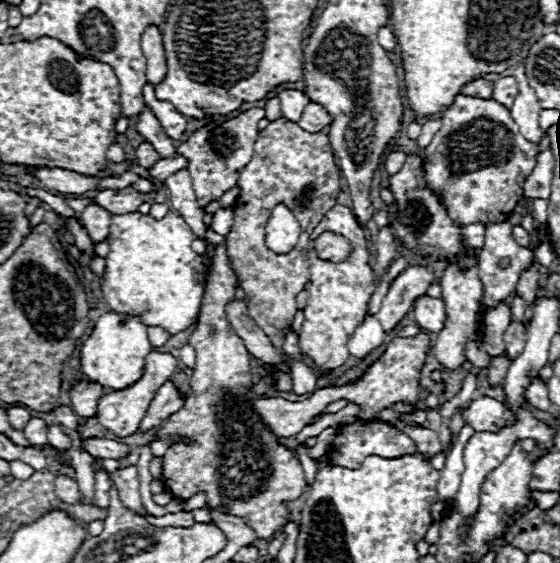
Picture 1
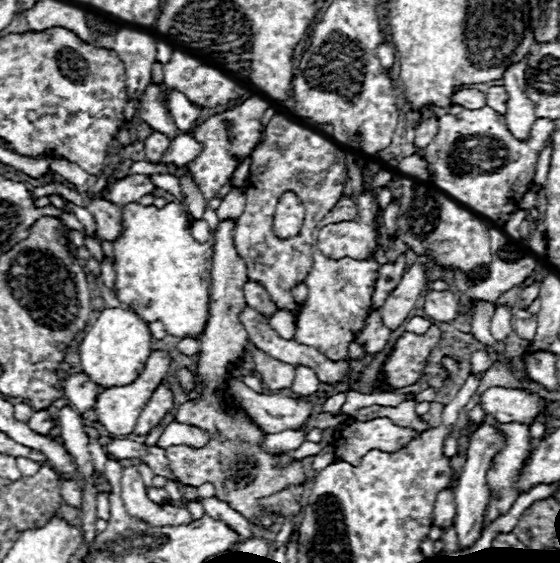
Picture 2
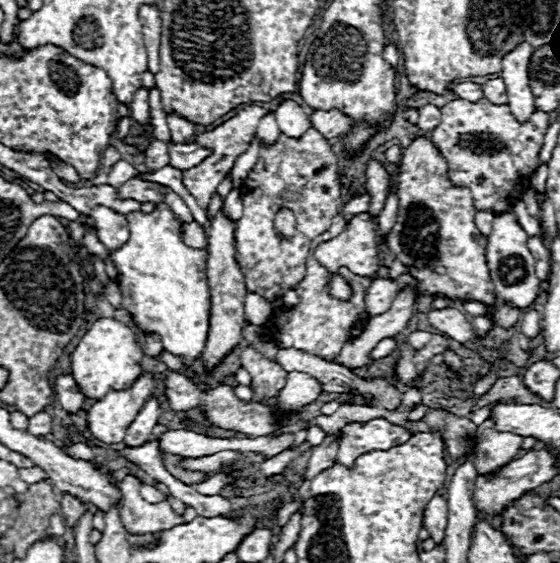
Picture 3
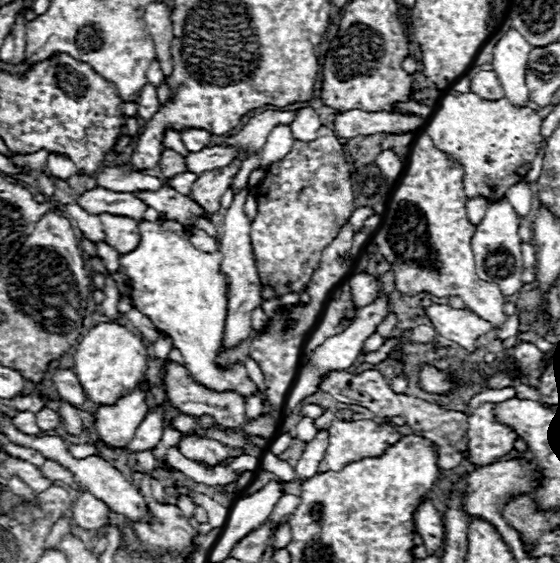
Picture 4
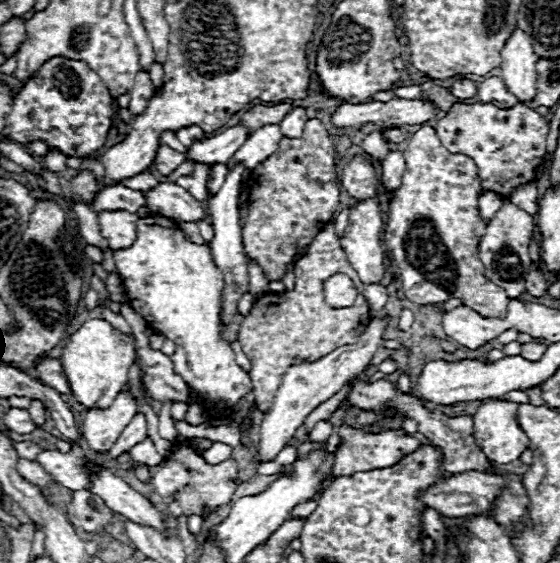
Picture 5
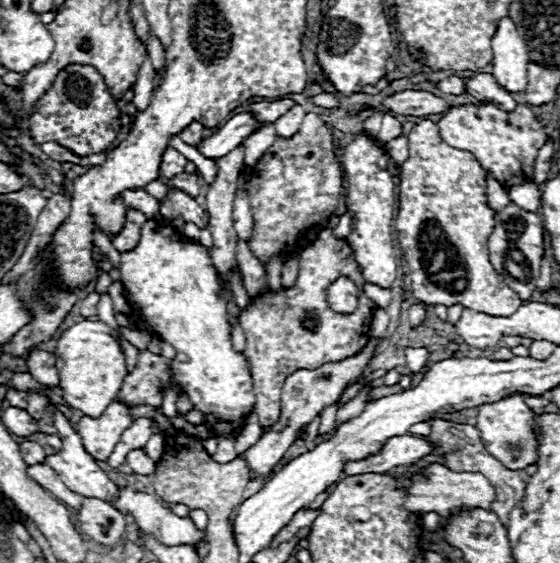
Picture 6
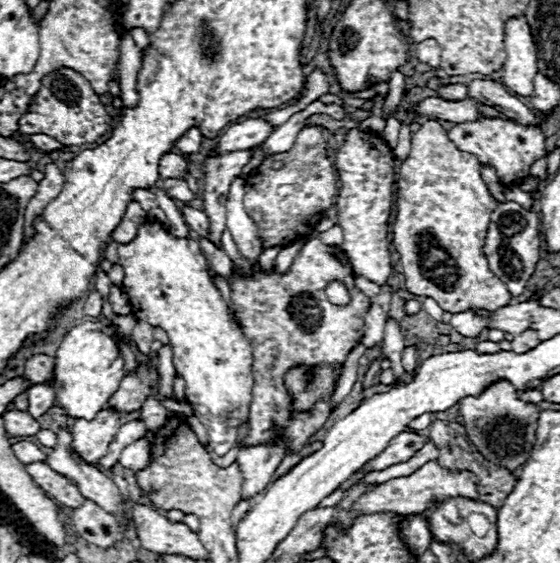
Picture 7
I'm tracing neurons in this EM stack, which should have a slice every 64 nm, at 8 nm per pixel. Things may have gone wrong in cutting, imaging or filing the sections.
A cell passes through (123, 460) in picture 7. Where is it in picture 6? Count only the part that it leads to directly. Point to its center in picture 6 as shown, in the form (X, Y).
(141, 464)

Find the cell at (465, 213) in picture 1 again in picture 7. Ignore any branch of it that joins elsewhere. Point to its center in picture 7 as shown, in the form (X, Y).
(512, 148)

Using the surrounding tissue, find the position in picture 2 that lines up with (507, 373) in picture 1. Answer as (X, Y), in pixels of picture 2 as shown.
(515, 359)

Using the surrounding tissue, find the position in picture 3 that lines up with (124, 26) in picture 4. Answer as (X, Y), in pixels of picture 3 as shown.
(117, 22)

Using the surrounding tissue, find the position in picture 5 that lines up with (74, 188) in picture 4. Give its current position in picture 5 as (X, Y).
(69, 185)

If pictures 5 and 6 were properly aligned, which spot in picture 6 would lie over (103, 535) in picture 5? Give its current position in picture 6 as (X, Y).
(108, 538)

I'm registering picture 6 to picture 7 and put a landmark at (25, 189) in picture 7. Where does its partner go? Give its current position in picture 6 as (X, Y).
(33, 203)

